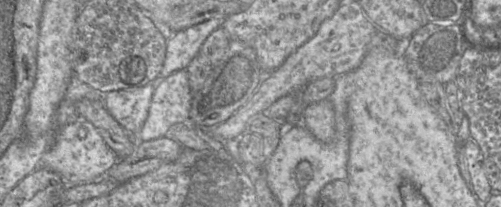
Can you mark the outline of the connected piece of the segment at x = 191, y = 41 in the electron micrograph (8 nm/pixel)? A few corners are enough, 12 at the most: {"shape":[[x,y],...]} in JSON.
{"shape":[[214,17],[167,39],[158,78],[186,70],[226,17]]}

